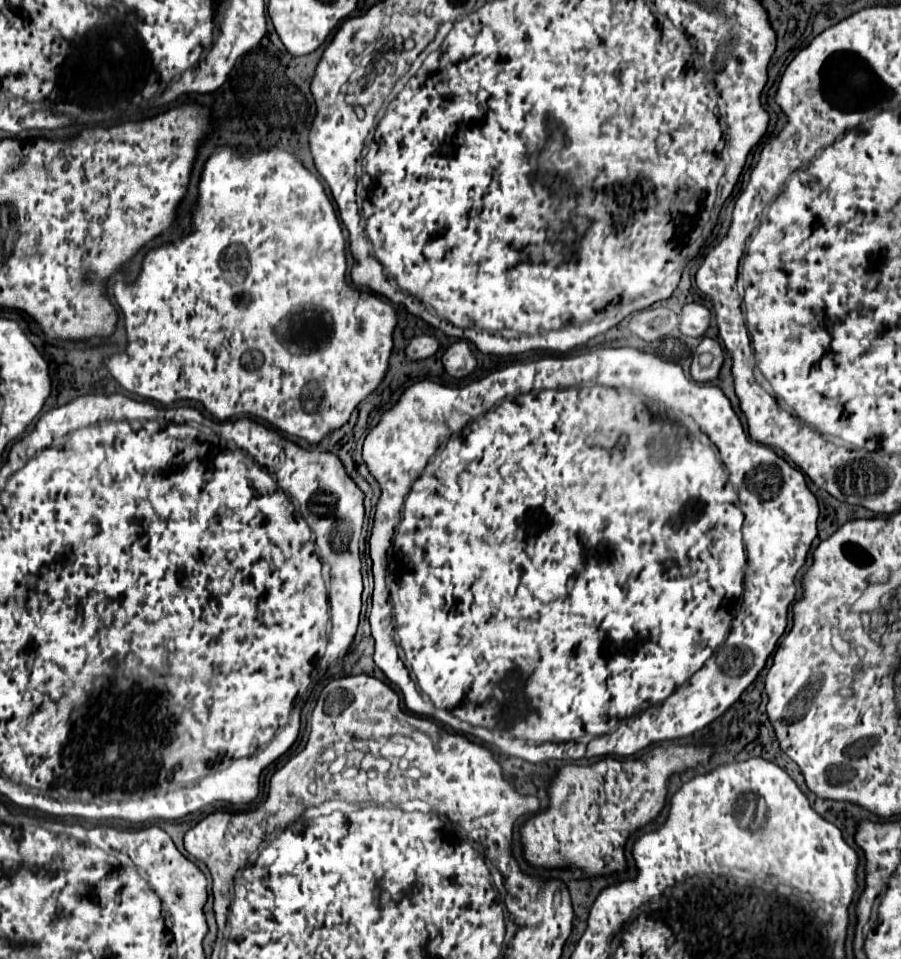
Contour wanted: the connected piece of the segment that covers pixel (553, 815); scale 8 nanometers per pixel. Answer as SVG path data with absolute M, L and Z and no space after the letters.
M661 746L653 752L645 754L639 760L619 760L619 758L603 758L595 762L593 766L563 766L551 788L551 804L547 812L535 814L525 822L521 828L521 842L525 850L525 860L529 860L533 866L575 866L581 868L585 876L605 876L611 872L625 870L625 854L623 846L631 832L635 832L639 826L649 824L663 808L665 796L667 796L667 778L673 772L681 772L691 768L697 762L707 762L711 754L711 748L703 746Z

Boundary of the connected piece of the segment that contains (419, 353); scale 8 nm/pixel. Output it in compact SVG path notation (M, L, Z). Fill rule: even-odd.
M421 334L421 336L415 336L411 338L409 346L407 346L407 358L409 360L421 360L421 358L429 358L437 352L439 348L439 340L435 336L427 336L427 334Z

